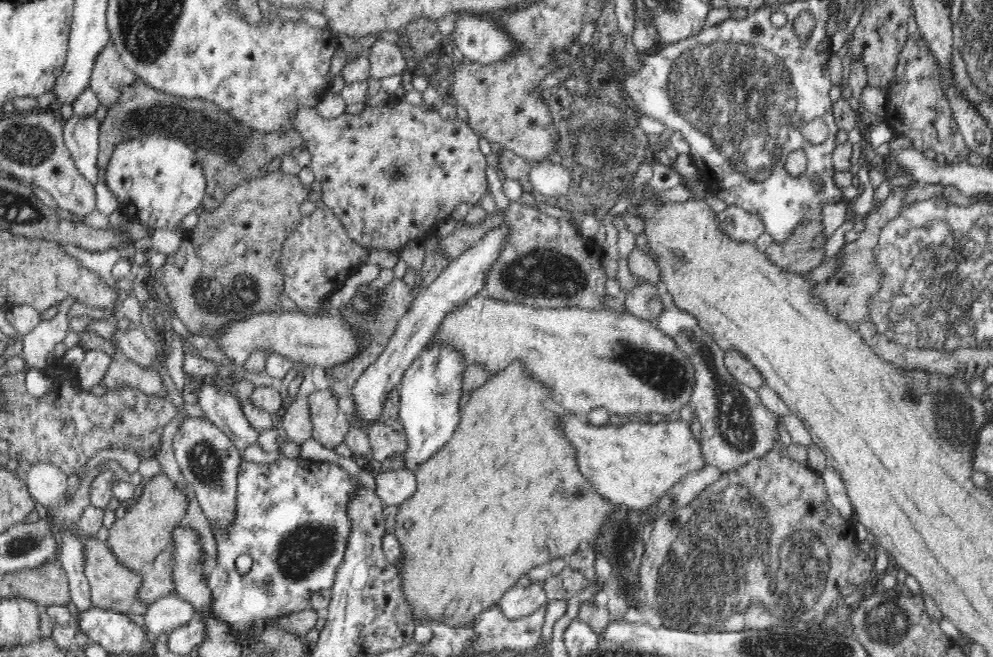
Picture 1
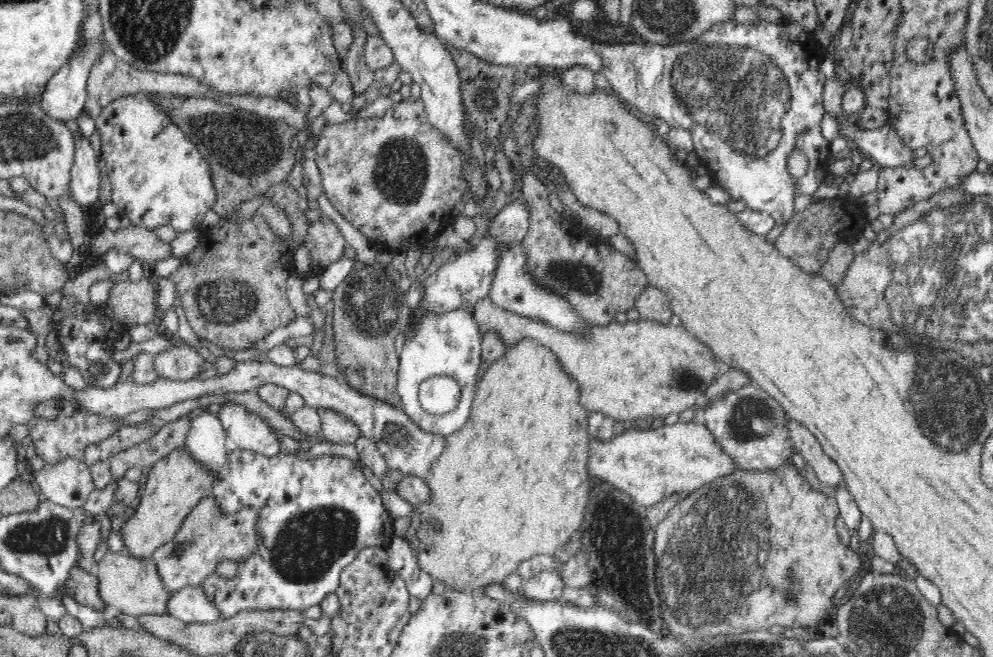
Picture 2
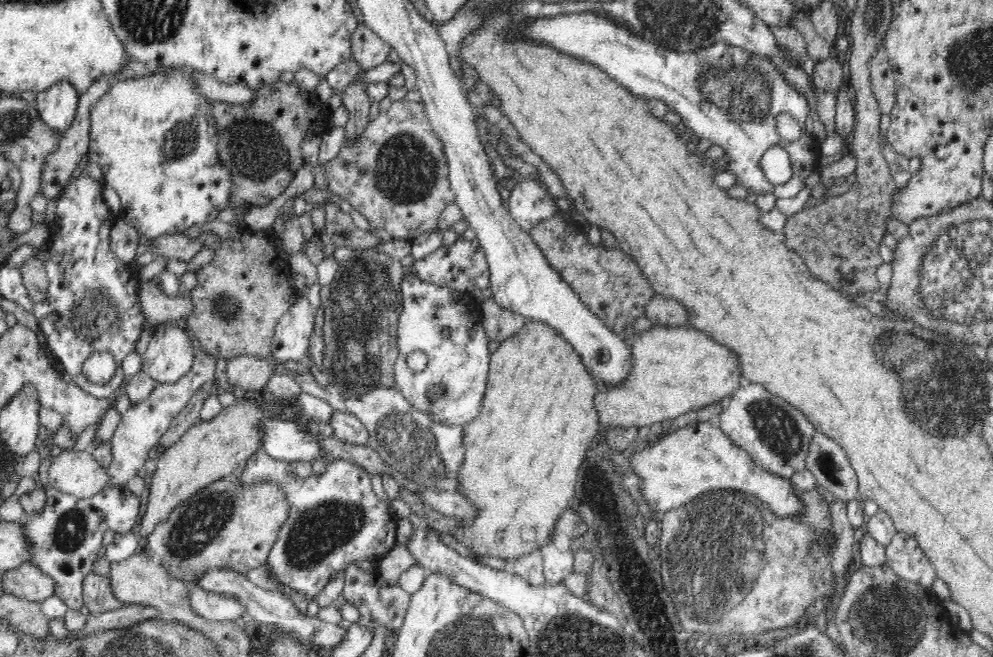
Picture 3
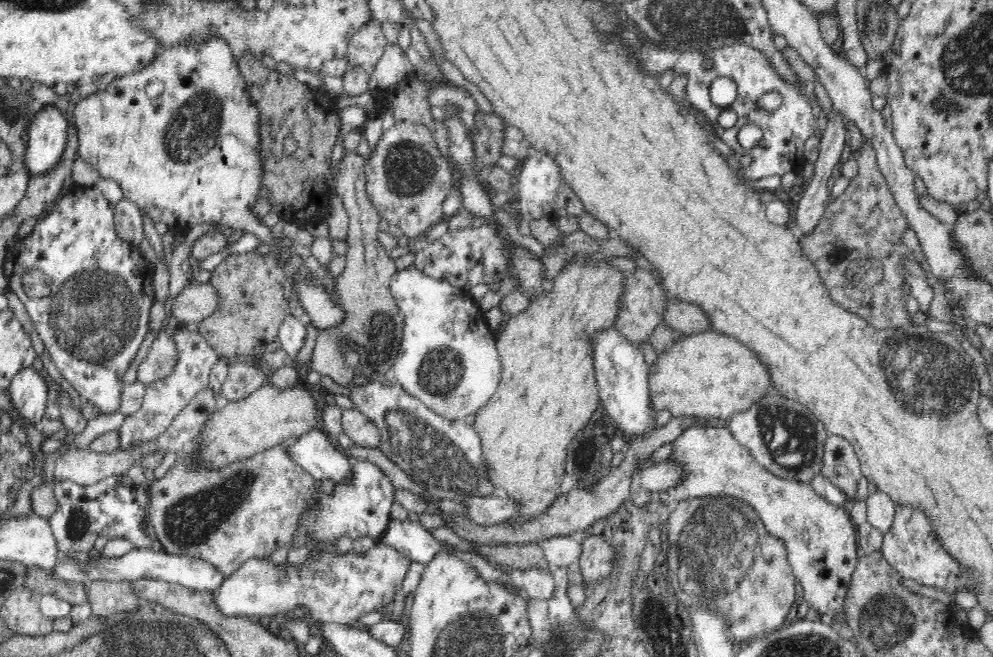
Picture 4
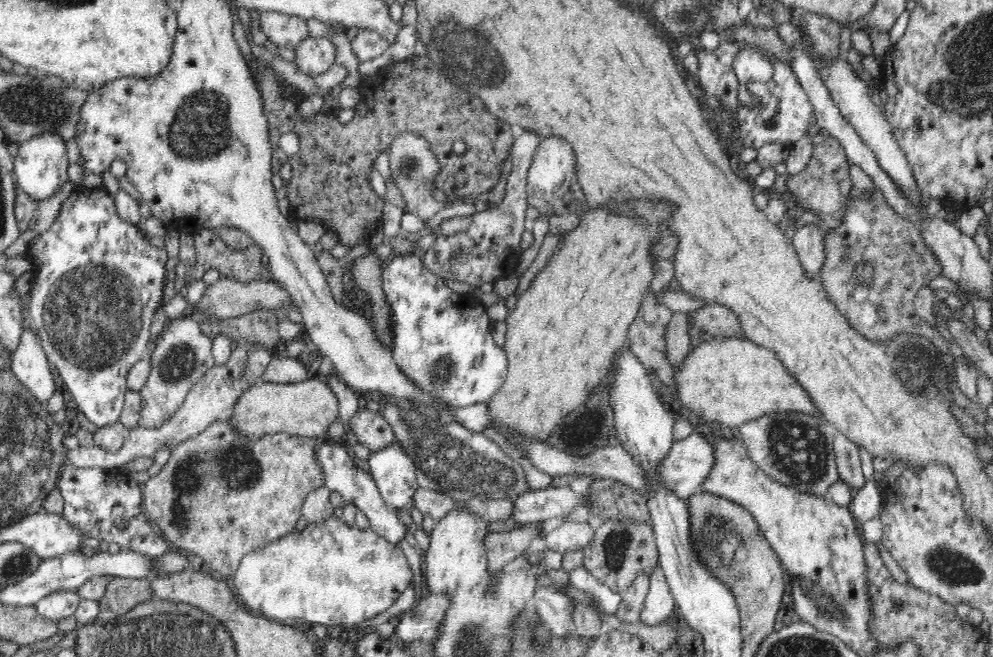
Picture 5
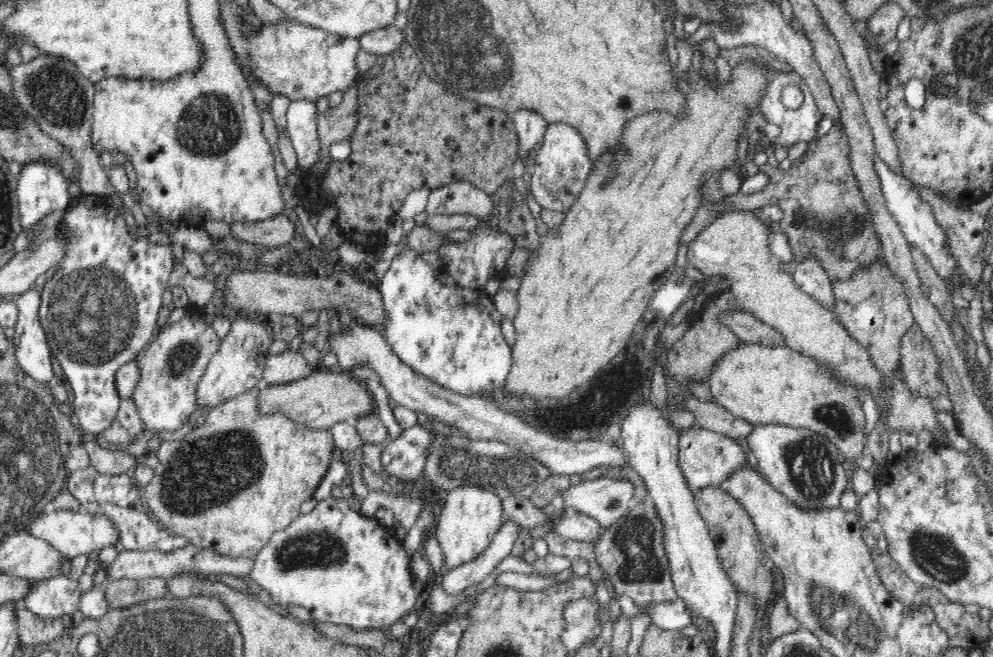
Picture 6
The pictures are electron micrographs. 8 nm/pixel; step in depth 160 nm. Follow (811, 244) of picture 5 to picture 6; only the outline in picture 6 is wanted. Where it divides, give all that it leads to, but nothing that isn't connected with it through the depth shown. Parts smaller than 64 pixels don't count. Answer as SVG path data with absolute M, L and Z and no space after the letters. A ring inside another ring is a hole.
M804 260L796 266L794 282L810 298L820 302L826 309L833 310L834 291L828 275L813 260Z

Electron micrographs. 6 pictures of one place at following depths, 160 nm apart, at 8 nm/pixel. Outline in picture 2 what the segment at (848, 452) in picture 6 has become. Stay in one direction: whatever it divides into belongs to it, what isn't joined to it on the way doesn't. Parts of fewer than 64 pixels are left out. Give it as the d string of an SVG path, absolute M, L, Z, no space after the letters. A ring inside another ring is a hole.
M489 297L480 299L470 310L478 321L479 335L495 332L507 348L511 348L522 337L536 337L548 348L558 353L563 368L579 383L580 402L588 412L602 412L614 421L636 420L636 418L666 417L668 414L683 413L696 406L702 400L706 388L714 382L724 369L718 357L705 344L685 329L682 322L679 326L661 323L652 319L639 318L637 322L627 321L620 324L617 321L608 326L590 325L590 336L579 338L574 334L564 334L546 323L536 322L536 319L524 318L512 311L496 306Z

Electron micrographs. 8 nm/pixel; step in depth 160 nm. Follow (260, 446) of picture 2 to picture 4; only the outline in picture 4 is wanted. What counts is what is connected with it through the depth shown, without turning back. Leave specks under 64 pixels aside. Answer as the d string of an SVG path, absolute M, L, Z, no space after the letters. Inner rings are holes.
M323 429L292 439L288 451L294 462L318 481L330 478L336 486L340 486L354 472L353 460Z

